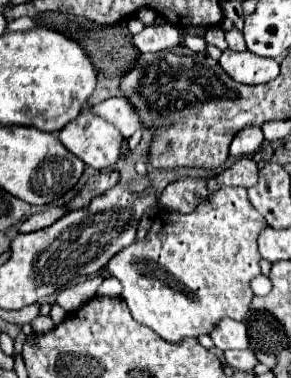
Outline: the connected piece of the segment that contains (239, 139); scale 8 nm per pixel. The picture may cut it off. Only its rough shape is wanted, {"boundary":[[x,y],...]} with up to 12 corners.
{"boundary":[[245,128],[233,138],[229,155],[251,157],[263,144],[261,128]]}

